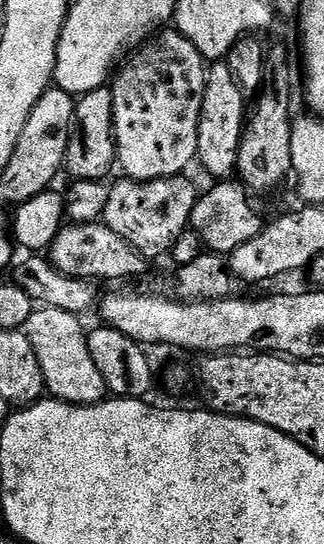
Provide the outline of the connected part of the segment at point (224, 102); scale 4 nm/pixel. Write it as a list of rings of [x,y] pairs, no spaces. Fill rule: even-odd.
[[[217,61],[208,68],[205,76],[203,109],[199,117],[199,141],[197,142],[196,162],[212,178],[225,181],[234,174],[237,165],[237,153],[241,144],[241,135],[245,131],[247,118],[247,97],[231,77],[231,69],[224,61]]]

